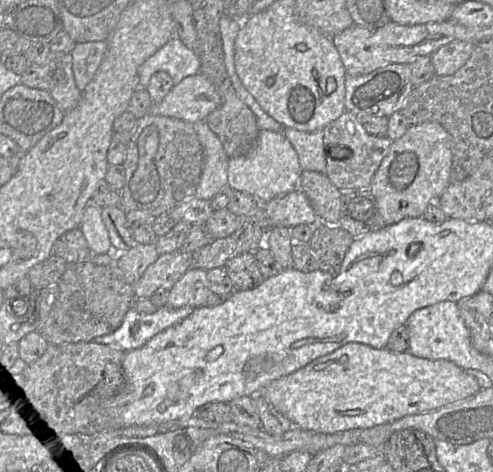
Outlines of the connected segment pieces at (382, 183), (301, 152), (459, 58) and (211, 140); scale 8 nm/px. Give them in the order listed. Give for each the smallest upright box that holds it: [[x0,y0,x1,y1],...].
[[370,123,452,226],[283,127,326,173],[430,41,474,74],[193,121,229,200]]

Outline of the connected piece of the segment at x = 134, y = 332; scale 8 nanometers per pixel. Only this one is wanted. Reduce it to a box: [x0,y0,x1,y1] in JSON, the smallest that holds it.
[91,305,193,352]

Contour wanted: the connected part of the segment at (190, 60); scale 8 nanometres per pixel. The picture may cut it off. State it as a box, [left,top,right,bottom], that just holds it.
[139,37,200,89]

